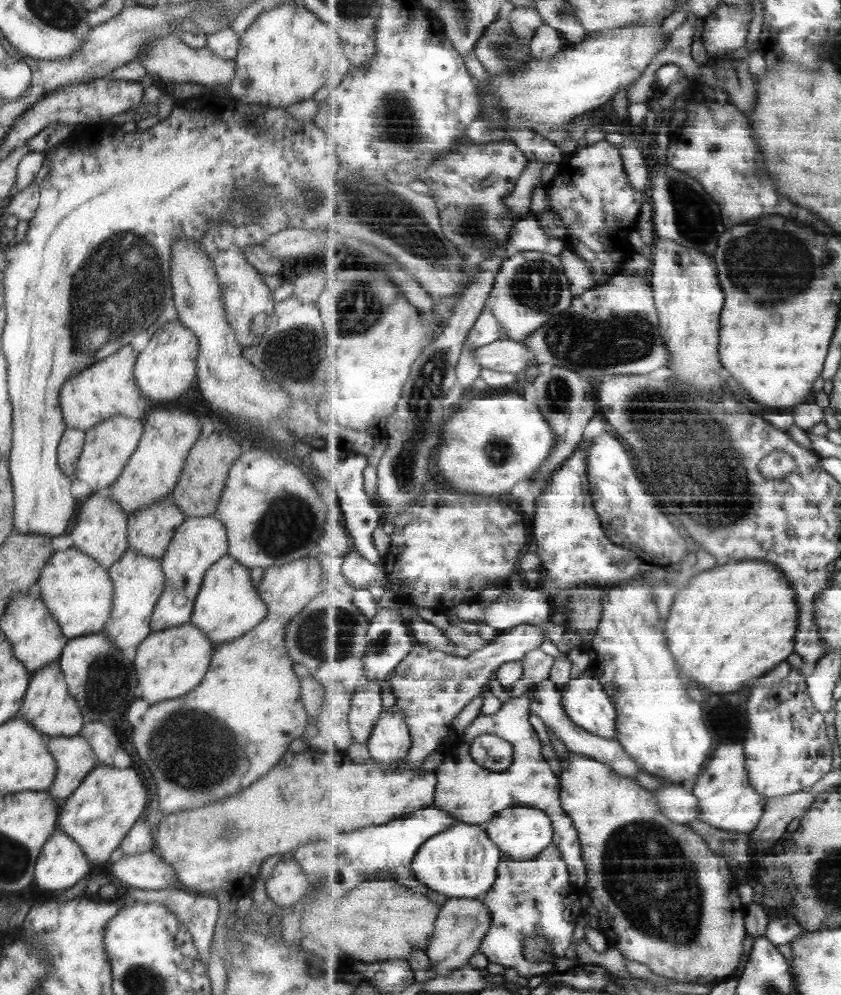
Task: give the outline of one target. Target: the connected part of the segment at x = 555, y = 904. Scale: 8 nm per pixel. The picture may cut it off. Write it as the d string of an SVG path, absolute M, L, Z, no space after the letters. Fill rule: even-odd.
M552 843L536 859L516 861L505 857L498 868L498 880L495 881L489 893L483 896L485 906L491 910L494 924L484 938L480 951L489 957L491 963L502 964L506 968L513 968L526 979L531 976L546 976L555 965L555 962L531 962L524 955L524 940L527 937L545 937L552 944L552 949L558 958L565 958L565 952L573 947L573 932L577 920L585 914L581 908L582 889L571 881L570 868L557 844Z

